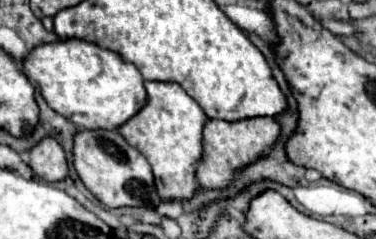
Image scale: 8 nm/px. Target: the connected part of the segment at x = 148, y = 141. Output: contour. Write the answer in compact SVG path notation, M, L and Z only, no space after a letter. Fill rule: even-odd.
M147 81L145 89L149 97L147 105L117 131L131 147L145 155L153 169L157 191L165 201L191 199L201 191L195 179L195 167L203 157L203 127L209 123L209 117L177 83Z

